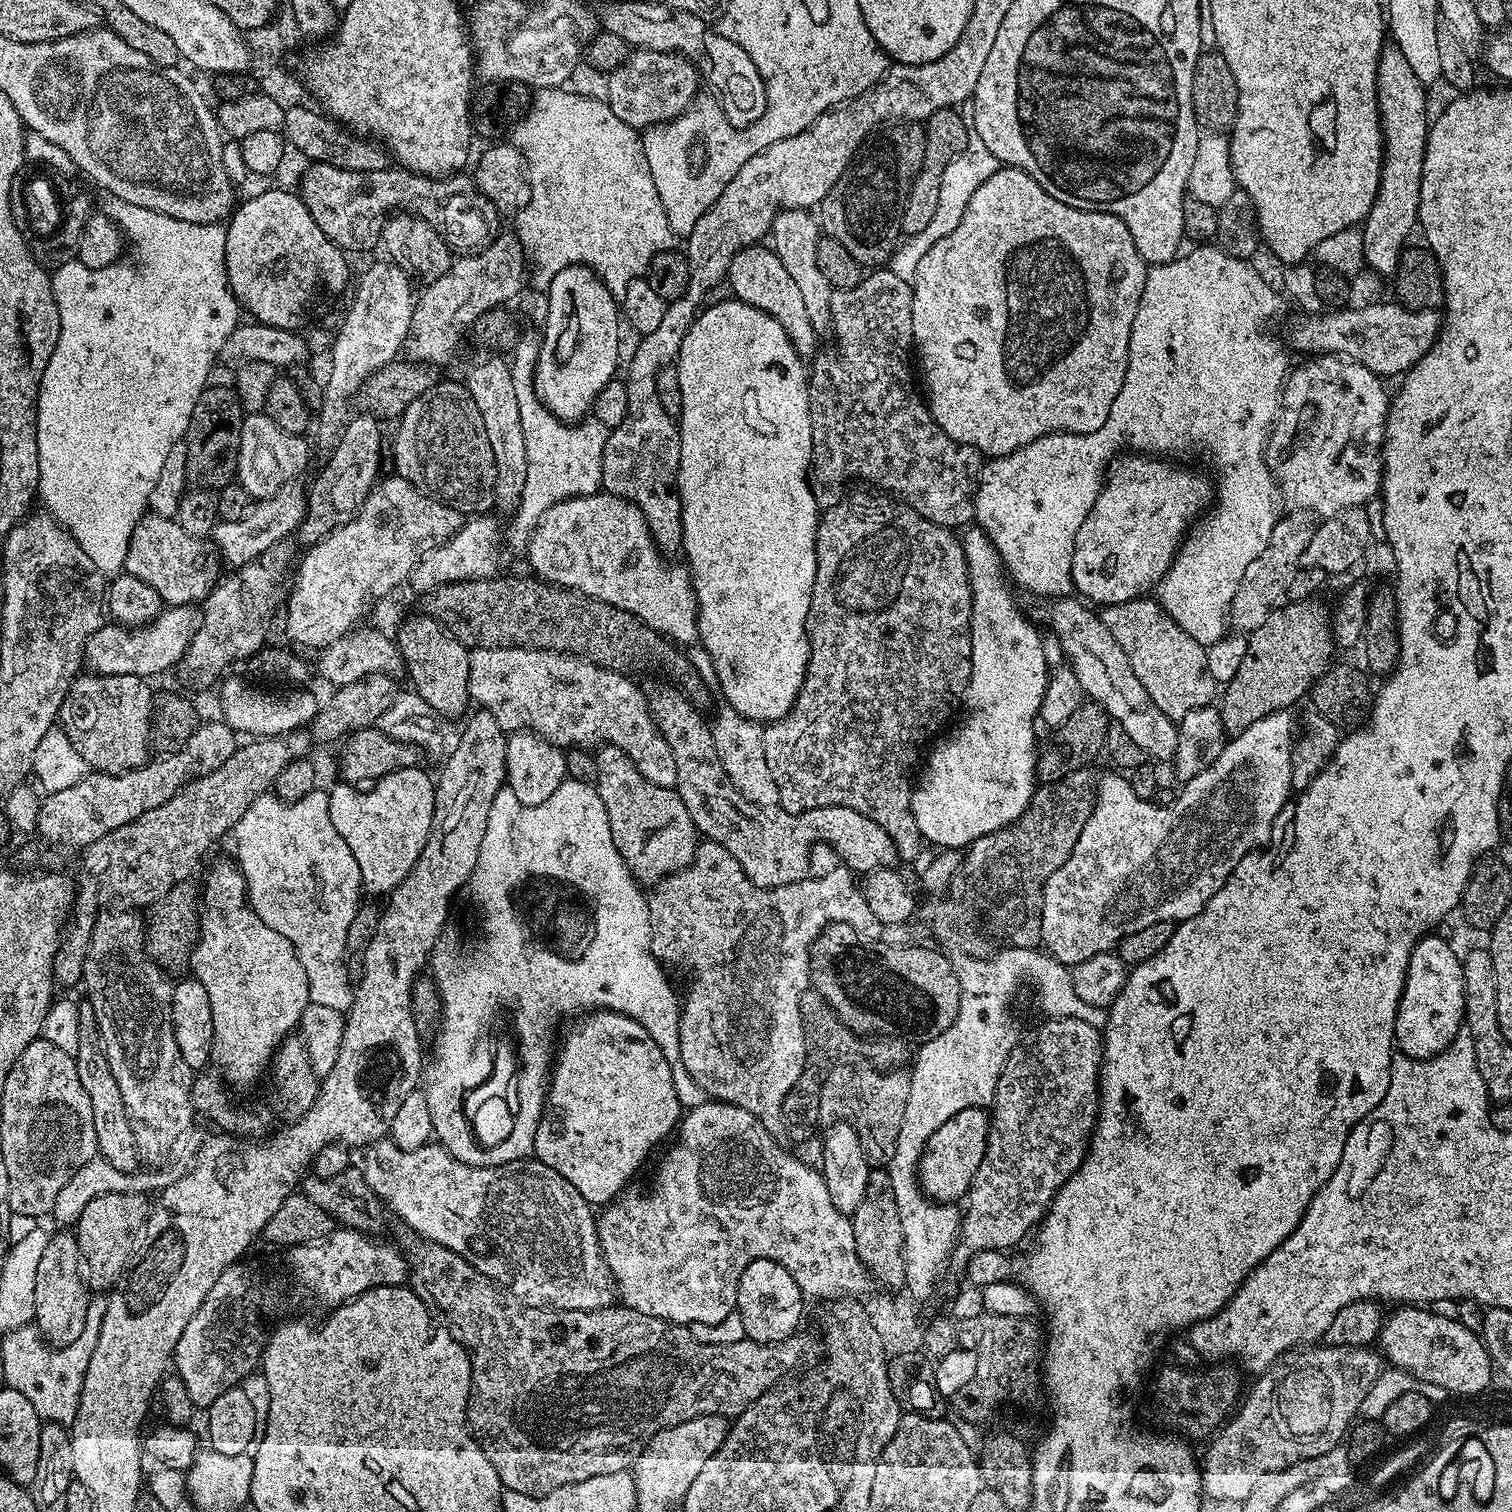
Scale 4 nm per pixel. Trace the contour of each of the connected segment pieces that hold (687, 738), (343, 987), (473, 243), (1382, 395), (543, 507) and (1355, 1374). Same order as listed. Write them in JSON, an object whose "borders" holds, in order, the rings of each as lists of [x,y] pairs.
{"borders":[[[[675,683],[672,684],[656,684],[652,689],[647,689],[646,699],[657,730],[662,734],[662,738],[666,738],[666,746],[670,746],[674,754],[674,766],[678,769],[676,793],[682,798],[690,818],[695,822],[697,833],[730,850],[730,854],[734,854],[738,866],[742,866],[750,882],[754,882],[760,888],[777,888],[805,879],[808,876],[810,846],[814,846],[820,840],[834,846],[840,855],[841,865],[851,868],[856,874],[867,874],[876,868],[890,868],[897,863],[895,839],[878,822],[864,817],[856,810],[847,809],[846,806],[822,806],[809,812],[787,812],[779,806],[763,808],[742,798],[740,791],[730,782],[726,770],[722,770],[722,758],[718,758],[718,750],[714,750],[714,738],[709,721],[706,718],[704,720],[699,710],[692,705],[695,703],[688,693]]],[[[323,790],[306,794],[306,798],[298,798],[293,804],[279,800],[274,794],[256,796],[236,823],[234,860],[244,873],[248,902],[258,918],[262,918],[270,930],[278,930],[282,938],[290,938],[302,962],[302,970],[306,970],[309,1001],[347,1013],[354,984],[348,981],[348,972],[344,969],[344,956],[348,952],[346,930],[350,930],[350,922],[354,922],[354,914],[360,909],[362,885],[358,862],[354,862],[350,846],[346,846],[342,834],[334,830],[334,822],[330,822],[328,798],[329,793]]],[[[318,164],[307,165],[300,180],[298,195],[304,201],[306,210],[314,218],[316,225],[339,248],[349,253],[364,248],[381,239],[384,224],[397,210],[403,210],[418,220],[424,220],[453,250],[471,254],[485,248],[502,231],[502,214],[478,190],[471,175],[420,176],[407,168],[389,166],[377,172],[351,172],[338,166]]],[[[1316,354],[1305,364],[1300,364],[1292,373],[1287,373],[1286,379],[1282,384],[1282,408],[1278,419],[1272,425],[1272,430],[1268,434],[1268,447],[1266,455],[1268,457],[1268,469],[1272,471],[1272,476],[1276,479],[1279,495],[1289,504],[1289,509],[1304,512],[1317,512],[1317,517],[1327,518],[1338,514],[1347,508],[1358,508],[1367,503],[1368,500],[1374,499],[1382,488],[1384,478],[1384,461],[1382,453],[1384,450],[1384,431],[1388,425],[1388,405],[1390,403],[1390,392],[1384,389],[1385,381],[1381,377],[1376,376],[1370,370],[1366,370],[1366,366],[1357,364],[1355,360],[1341,358],[1335,354]]],[[[521,331],[510,356],[514,394],[518,398],[518,418],[522,418],[522,438],[526,442],[526,482],[522,482],[520,505],[511,517],[512,528],[520,542],[527,541],[540,520],[554,506],[572,496],[592,496],[602,488],[602,454],[610,431],[595,418],[565,422],[549,412],[536,393],[536,355],[540,336]]],[[[1324,1344],[1285,1352],[1255,1381],[1256,1388],[1247,1389],[1237,1415],[1215,1433],[1208,1453],[1202,1456],[1203,1495],[1212,1500],[1244,1501],[1271,1472],[1341,1447],[1366,1390],[1374,1386],[1381,1371],[1381,1353],[1371,1347]]]]}

